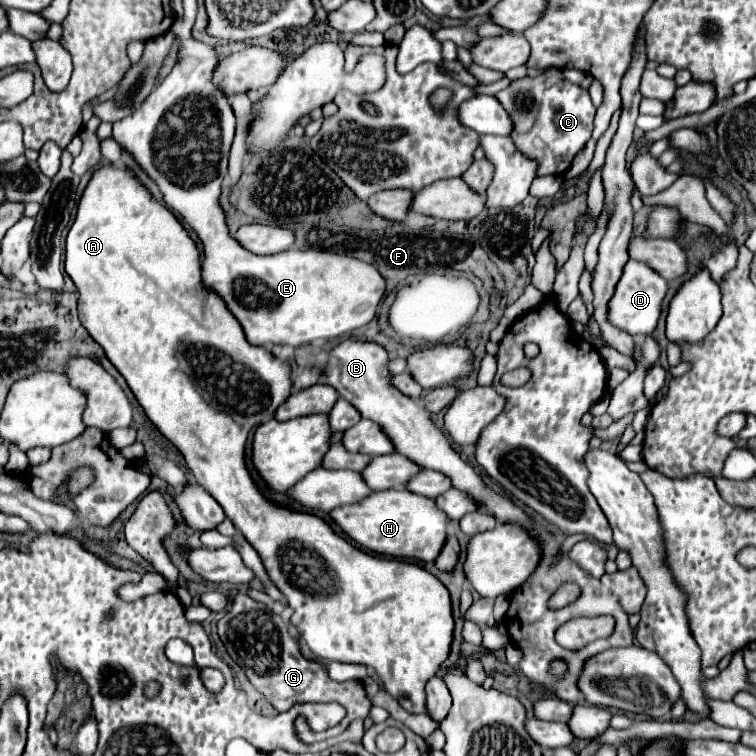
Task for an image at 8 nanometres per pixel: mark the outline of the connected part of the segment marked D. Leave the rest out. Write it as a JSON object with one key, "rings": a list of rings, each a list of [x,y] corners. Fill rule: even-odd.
{"rings":[[[629,260],[625,264],[623,276],[617,284],[615,296],[609,302],[609,320],[611,320],[611,324],[615,324],[617,328],[629,332],[631,336],[651,334],[657,328],[659,316],[661,316],[661,306],[663,306],[663,300],[667,296],[667,290],[669,290],[669,284],[659,272],[649,268],[645,262]]]}

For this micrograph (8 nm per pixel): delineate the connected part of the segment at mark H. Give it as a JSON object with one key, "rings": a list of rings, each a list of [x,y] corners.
{"rings":[[[409,490],[373,492],[359,504],[335,508],[333,512],[329,512],[329,516],[357,544],[385,556],[435,562],[447,540],[449,518],[445,516],[445,512],[441,512],[441,508],[433,504],[433,498],[417,496]]]}

